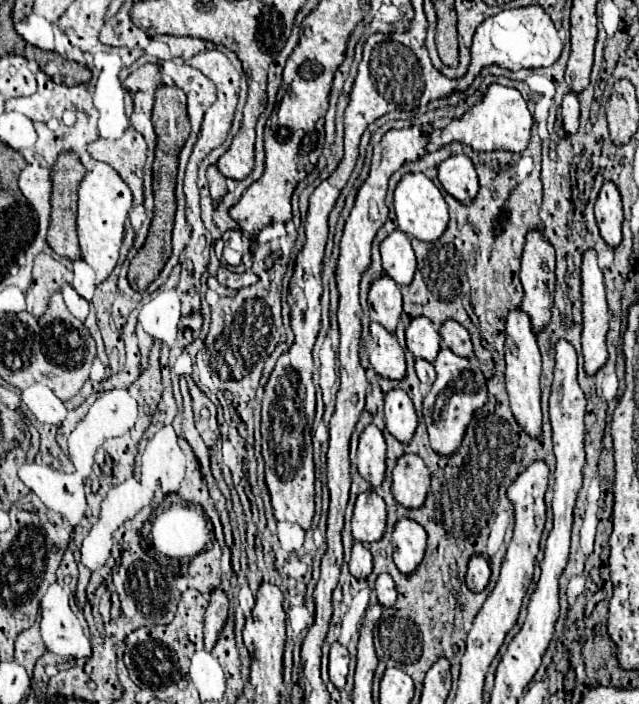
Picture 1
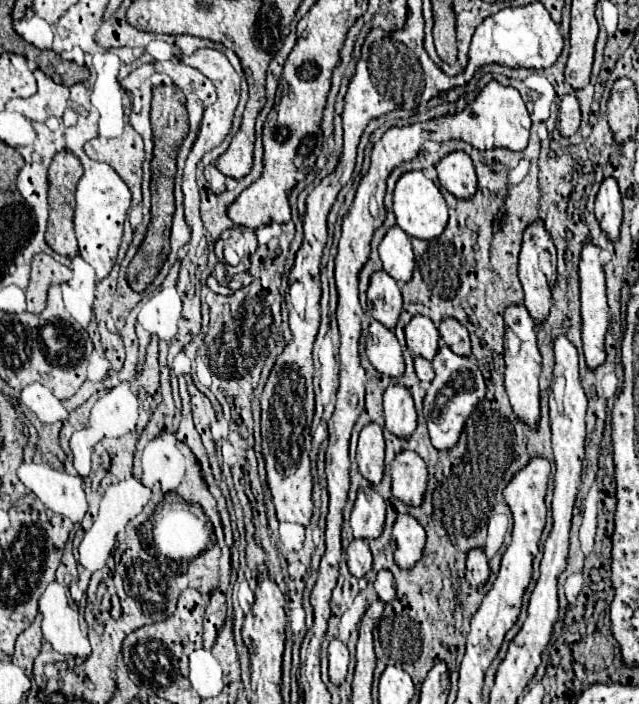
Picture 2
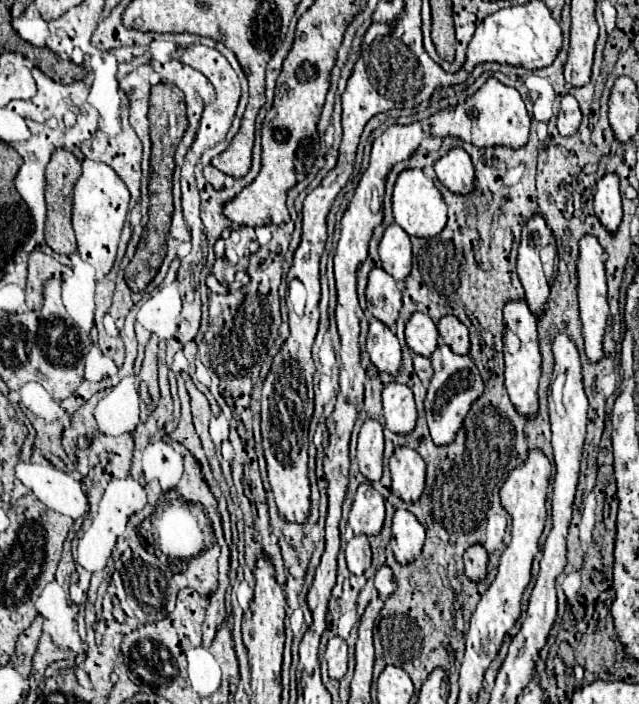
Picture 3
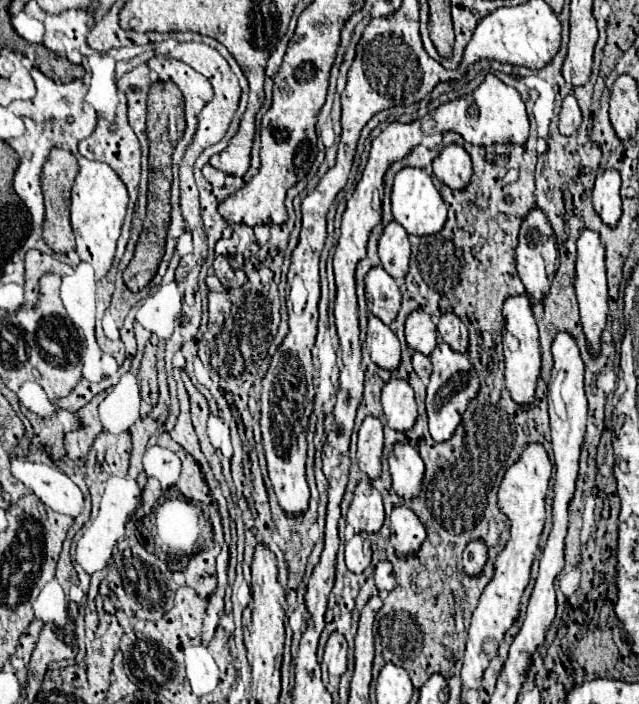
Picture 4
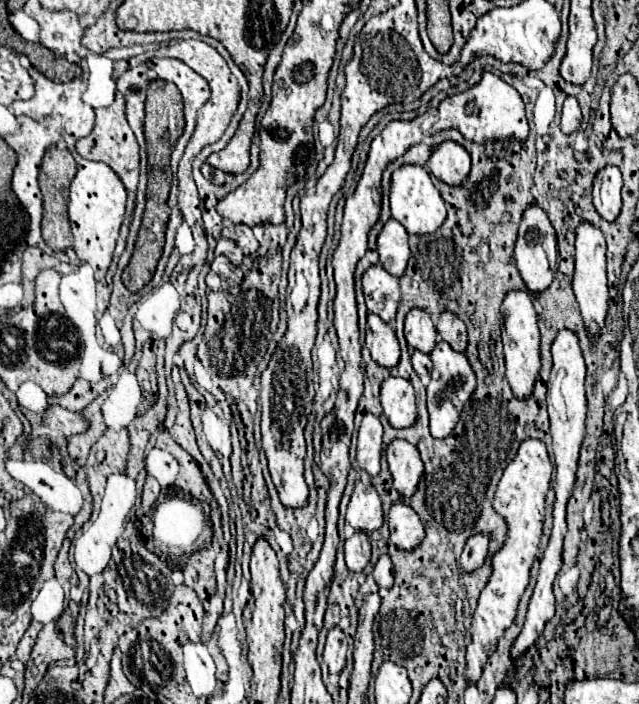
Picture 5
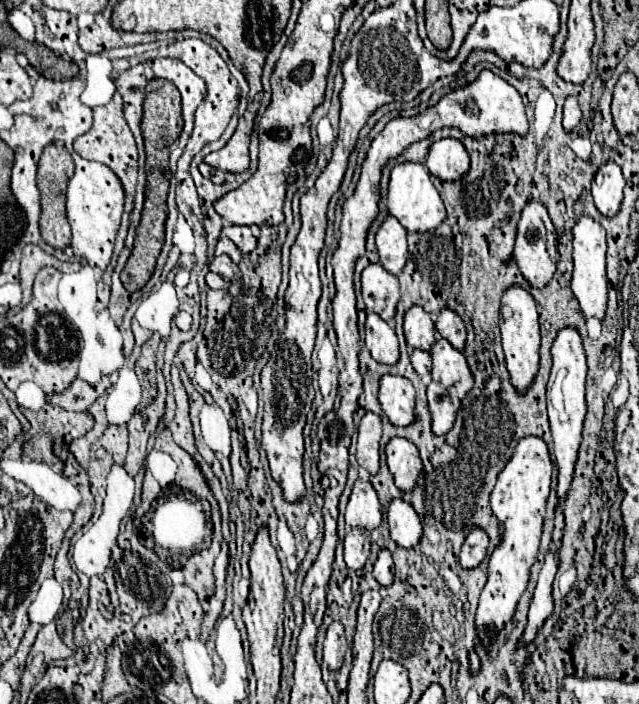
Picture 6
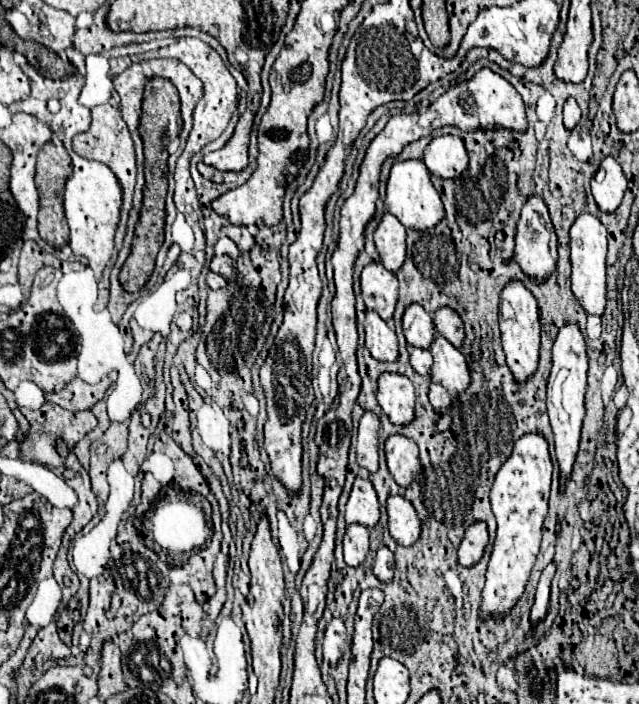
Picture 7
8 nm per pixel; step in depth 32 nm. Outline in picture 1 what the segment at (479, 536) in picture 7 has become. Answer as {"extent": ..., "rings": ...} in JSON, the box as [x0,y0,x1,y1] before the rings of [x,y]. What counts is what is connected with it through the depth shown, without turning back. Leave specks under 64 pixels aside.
{"extent":[466,556,490,592],"rings":[[[472,556],[466,572],[466,586],[472,592],[482,592],[490,580],[490,566],[482,556]]]}

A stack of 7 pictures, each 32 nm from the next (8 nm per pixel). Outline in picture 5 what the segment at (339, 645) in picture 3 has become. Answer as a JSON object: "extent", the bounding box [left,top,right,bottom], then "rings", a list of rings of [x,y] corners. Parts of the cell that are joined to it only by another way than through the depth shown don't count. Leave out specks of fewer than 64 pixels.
{"extent":[324,628,346,674],"rings":[[[332,628],[328,632],[328,640],[324,646],[324,662],[328,664],[330,674],[340,674],[346,666],[346,636],[340,628]]]}

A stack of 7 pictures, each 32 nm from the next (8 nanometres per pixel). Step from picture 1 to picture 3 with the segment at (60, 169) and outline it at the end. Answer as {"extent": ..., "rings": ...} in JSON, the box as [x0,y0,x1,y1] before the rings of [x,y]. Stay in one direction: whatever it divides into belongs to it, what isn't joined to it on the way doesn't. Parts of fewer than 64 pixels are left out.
{"extent":[46,150,80,254],"rings":[[[56,150],[46,168],[46,202],[48,202],[48,220],[46,220],[46,244],[58,254],[76,252],[76,238],[72,230],[72,192],[74,184],[80,178],[80,160],[68,150]]]}

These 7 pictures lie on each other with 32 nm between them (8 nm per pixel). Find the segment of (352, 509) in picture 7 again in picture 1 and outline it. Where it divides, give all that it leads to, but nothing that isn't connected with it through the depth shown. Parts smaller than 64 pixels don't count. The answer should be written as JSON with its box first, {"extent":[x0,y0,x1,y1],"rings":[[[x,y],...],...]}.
{"extent":[352,494,386,544],"rings":[[[360,494],[356,500],[354,516],[352,516],[352,534],[354,540],[372,544],[378,542],[386,528],[386,504],[376,494]]]}

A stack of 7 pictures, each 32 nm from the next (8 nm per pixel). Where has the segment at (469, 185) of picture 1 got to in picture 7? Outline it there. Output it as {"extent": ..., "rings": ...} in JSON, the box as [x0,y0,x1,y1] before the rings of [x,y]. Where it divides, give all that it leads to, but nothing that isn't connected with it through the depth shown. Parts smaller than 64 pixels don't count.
{"extent":[424,136,468,178],"rings":[[[456,136],[434,138],[424,150],[424,164],[438,178],[456,178],[468,168],[464,142]]]}

